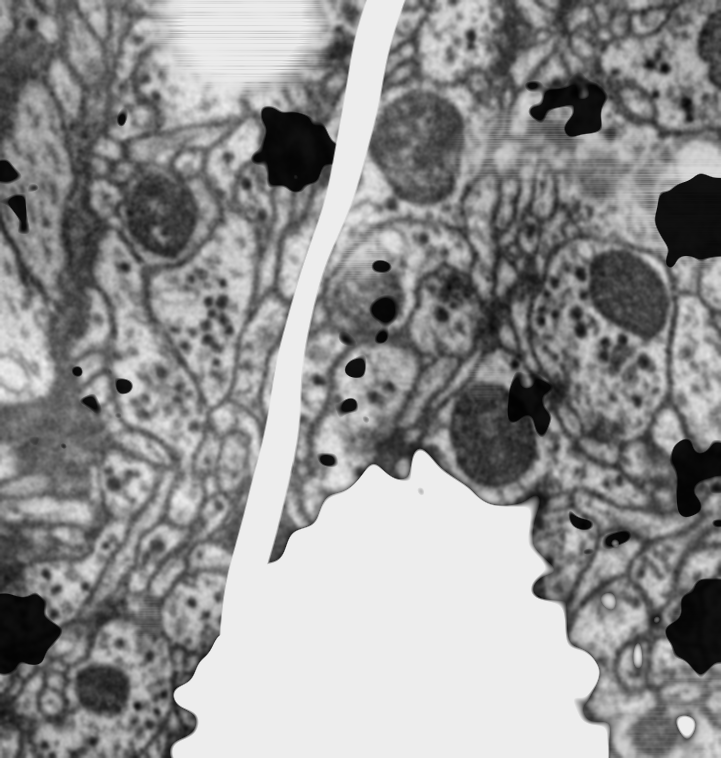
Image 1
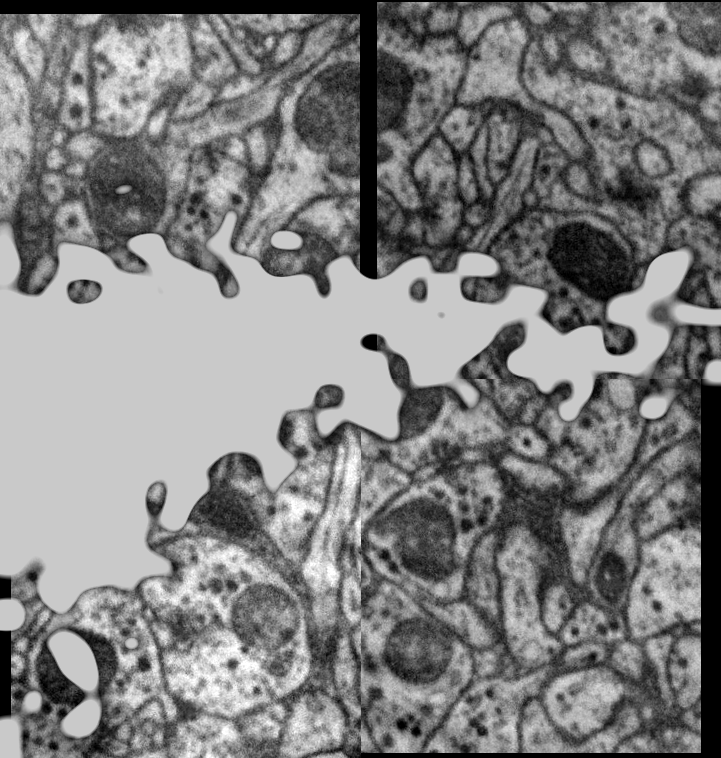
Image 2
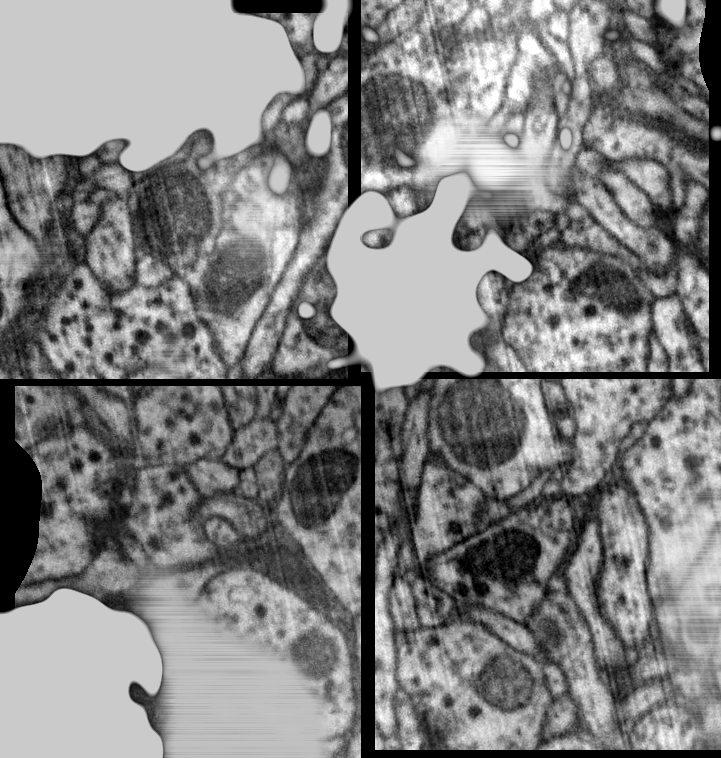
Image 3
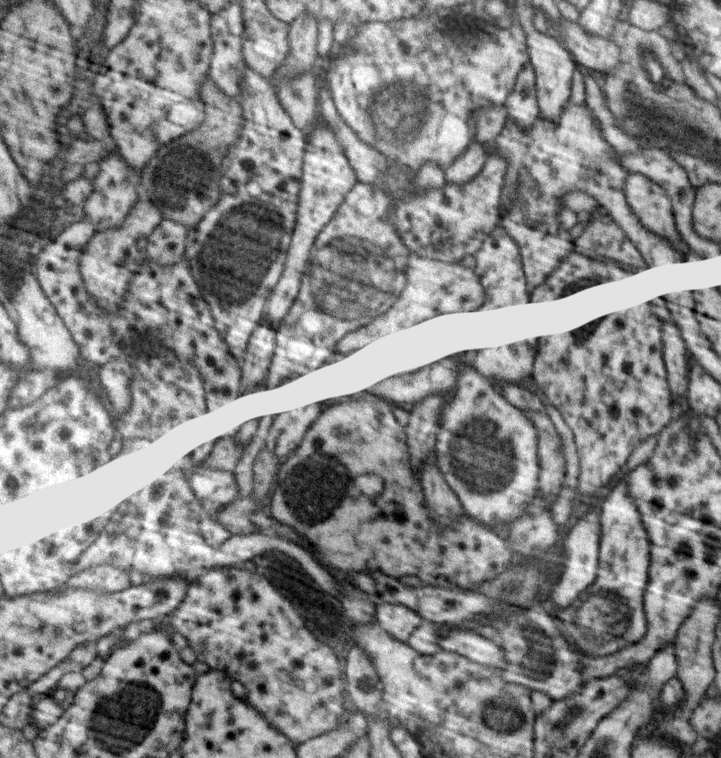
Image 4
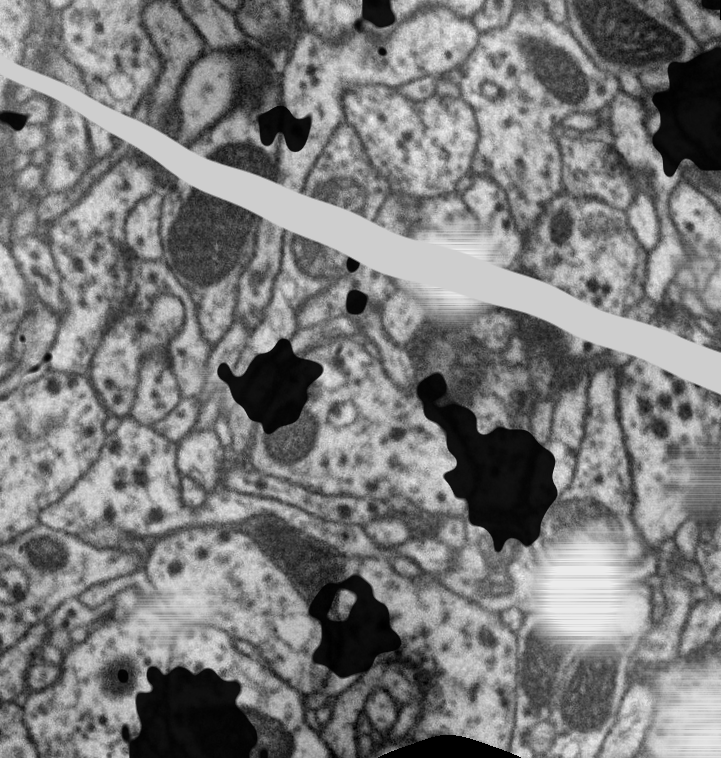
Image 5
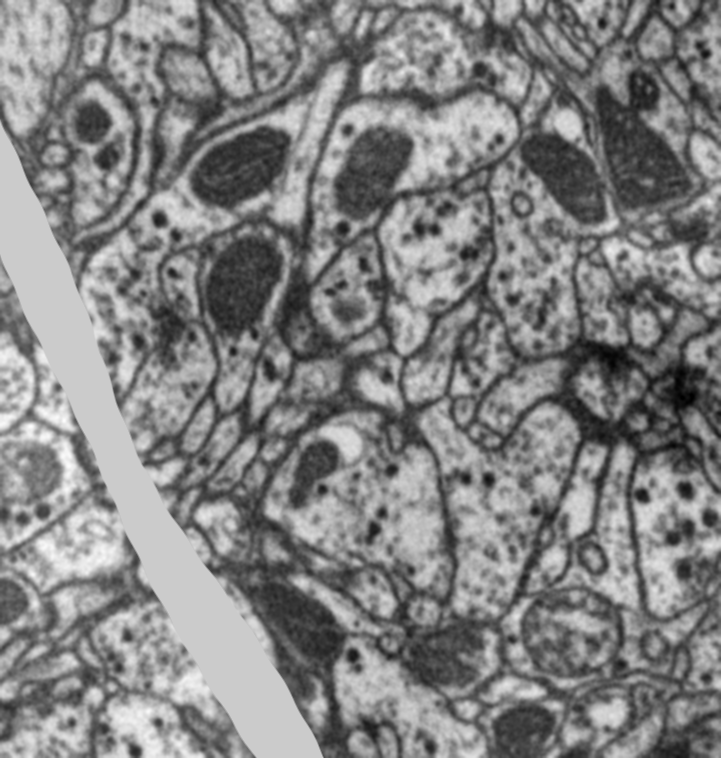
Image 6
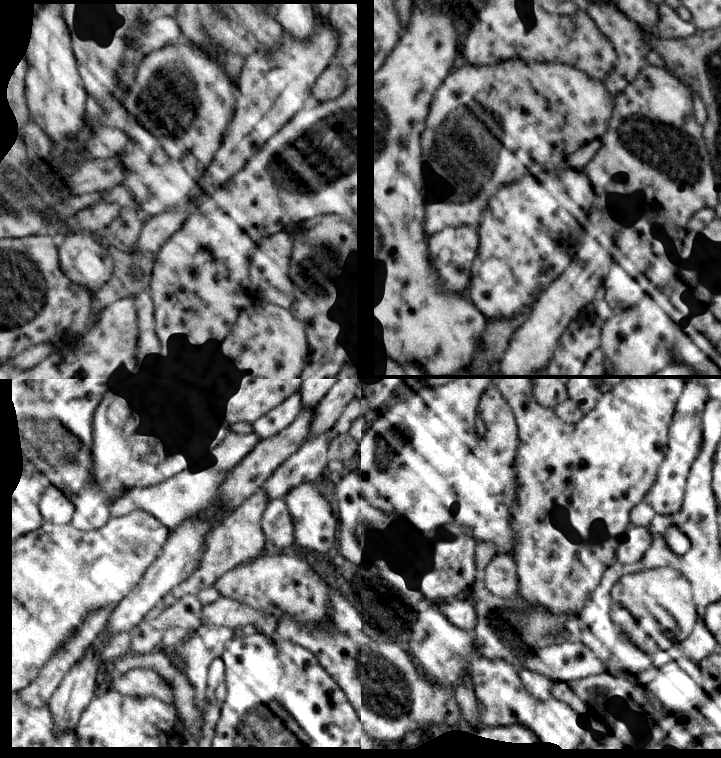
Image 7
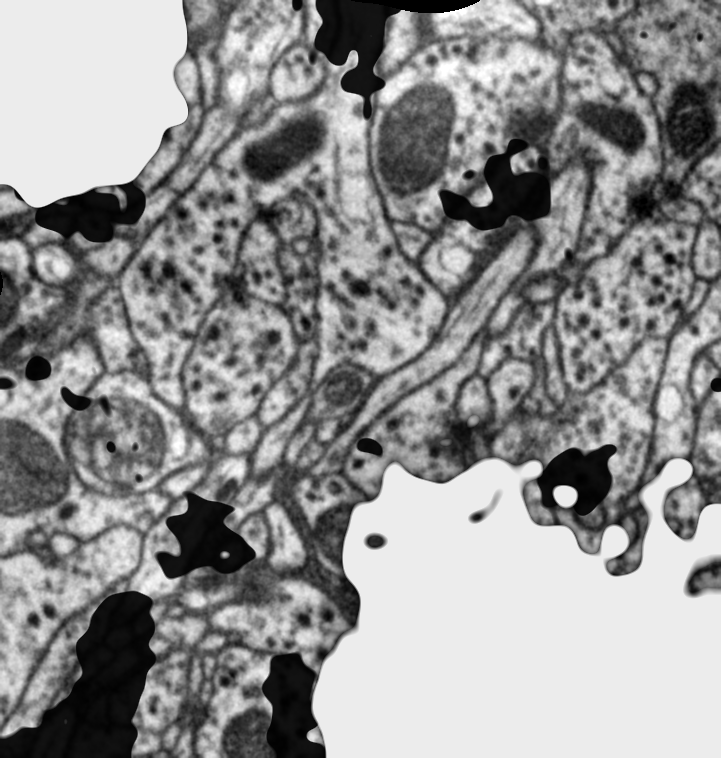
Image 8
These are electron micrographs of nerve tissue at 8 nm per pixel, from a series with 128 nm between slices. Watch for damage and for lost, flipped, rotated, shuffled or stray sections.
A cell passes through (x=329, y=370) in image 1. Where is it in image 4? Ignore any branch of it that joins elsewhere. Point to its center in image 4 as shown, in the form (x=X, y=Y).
(x=290, y=427)

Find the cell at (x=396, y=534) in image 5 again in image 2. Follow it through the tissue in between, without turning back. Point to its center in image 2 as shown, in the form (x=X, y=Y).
(x=356, y=606)

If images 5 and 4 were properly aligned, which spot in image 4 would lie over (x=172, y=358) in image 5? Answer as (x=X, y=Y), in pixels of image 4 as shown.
(x=194, y=381)

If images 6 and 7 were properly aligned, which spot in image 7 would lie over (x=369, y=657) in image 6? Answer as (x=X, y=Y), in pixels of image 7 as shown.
(x=443, y=631)

